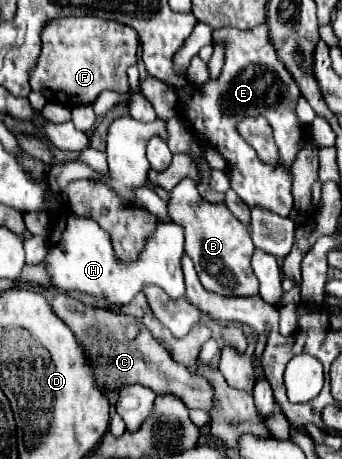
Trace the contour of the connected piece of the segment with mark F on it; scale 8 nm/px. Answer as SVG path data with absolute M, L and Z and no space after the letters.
M99 17L53 19L53 23L45 23L45 31L41 33L41 53L37 57L35 67L29 71L31 89L43 93L49 103L61 103L69 109L93 103L105 89L125 93L129 91L127 69L137 63L137 47L139 47L137 33L131 27L121 25L117 21L105 21Z

